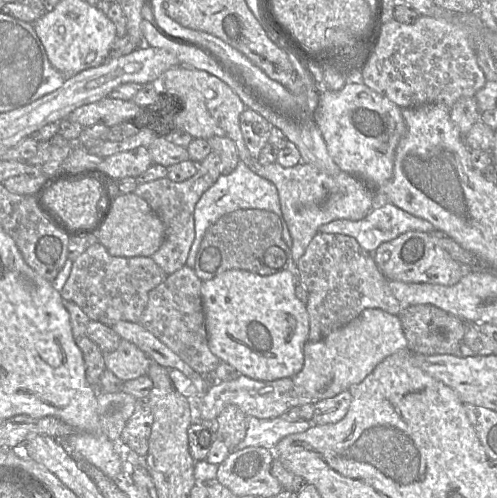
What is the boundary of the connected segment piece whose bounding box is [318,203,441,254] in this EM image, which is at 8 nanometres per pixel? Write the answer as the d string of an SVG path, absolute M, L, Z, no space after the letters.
M391 203L372 209L363 219L334 220L319 227L318 232L343 234L353 237L369 254L378 247L409 231L441 231L430 222L413 216Z

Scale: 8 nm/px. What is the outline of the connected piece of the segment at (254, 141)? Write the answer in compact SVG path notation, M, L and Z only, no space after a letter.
M246 108L240 114L240 128L247 149L258 159L261 149L268 143L272 124L256 111Z

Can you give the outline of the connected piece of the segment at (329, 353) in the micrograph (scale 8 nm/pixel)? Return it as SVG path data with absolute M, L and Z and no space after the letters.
M365 309L357 318L344 327L337 329L320 341L307 341L304 345L304 366L299 373L292 376L294 384L315 402L332 398L341 392L361 383L388 356L407 349L401 321L397 315L380 309Z

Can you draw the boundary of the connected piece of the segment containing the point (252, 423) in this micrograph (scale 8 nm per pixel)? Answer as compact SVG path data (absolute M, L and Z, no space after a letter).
M248 417L246 435L234 450L243 450L248 447L263 447L273 452L283 438L292 434L305 432L313 426L315 424L312 420L288 422L281 417L273 419Z

